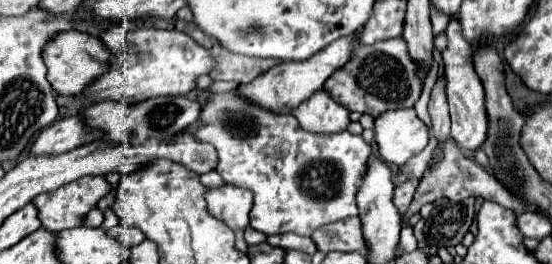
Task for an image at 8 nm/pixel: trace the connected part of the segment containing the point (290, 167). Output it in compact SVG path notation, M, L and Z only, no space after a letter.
M239 87L225 93L211 93L201 109L199 123L201 125L197 127L195 137L217 149L217 173L227 183L253 191L253 209L249 213L253 229L265 235L287 231L311 235L321 225L359 213L355 205L357 183L363 177L365 165L371 157L371 147L361 135L351 135L349 131L341 131L337 135L311 135L299 127L293 115L271 115L271 111L255 107L255 103L247 103L247 99L239 95Z

